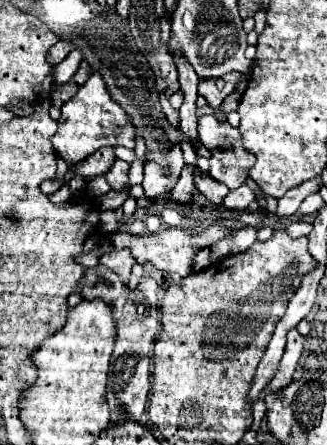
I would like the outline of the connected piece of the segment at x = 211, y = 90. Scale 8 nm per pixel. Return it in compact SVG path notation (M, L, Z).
M232 73L226 79L224 77L202 79L198 85L198 93L208 99L210 107L218 107L224 101L224 97L236 89L236 83L246 81L246 79L248 79L248 75L244 75L244 73Z

